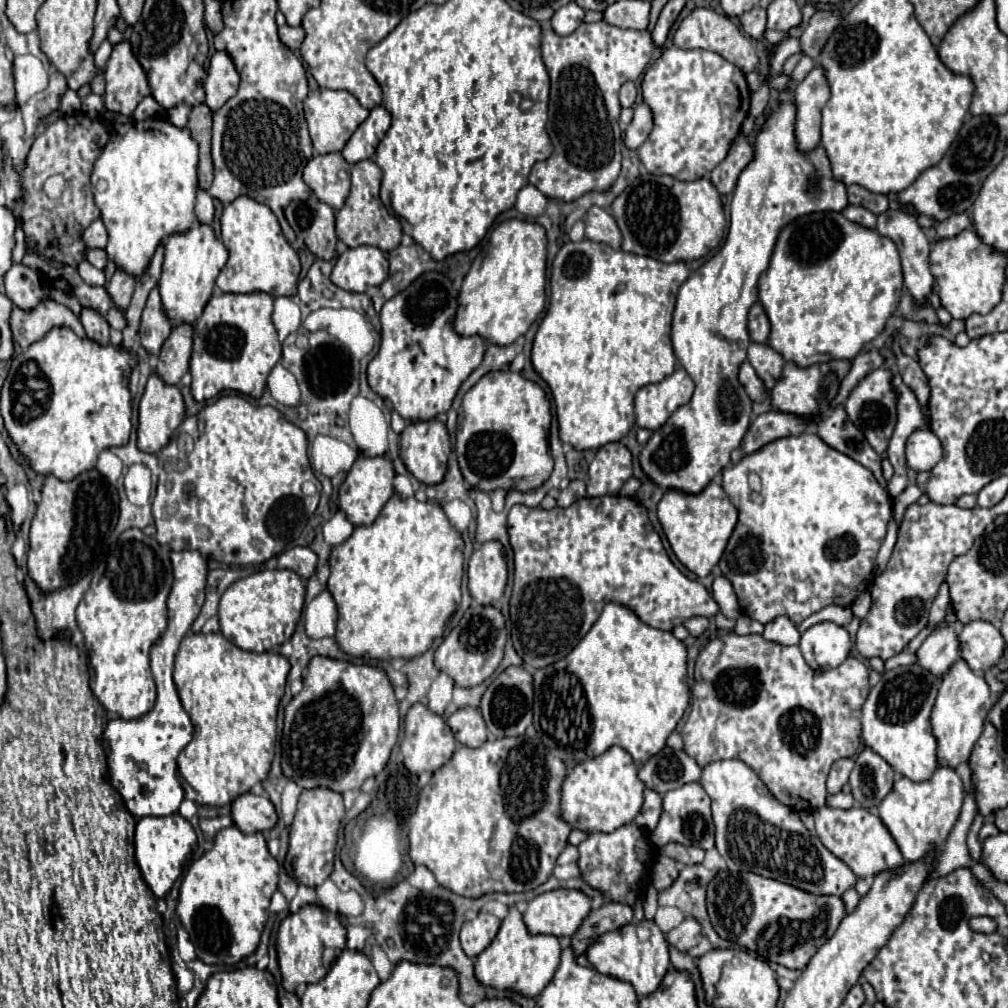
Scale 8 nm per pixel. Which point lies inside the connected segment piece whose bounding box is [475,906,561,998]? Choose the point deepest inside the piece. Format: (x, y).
(516, 960)

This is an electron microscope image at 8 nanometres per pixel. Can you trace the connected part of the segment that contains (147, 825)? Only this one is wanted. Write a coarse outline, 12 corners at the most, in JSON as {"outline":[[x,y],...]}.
{"outline":[[179,814],[137,822],[135,858],[157,898],[197,836]]}

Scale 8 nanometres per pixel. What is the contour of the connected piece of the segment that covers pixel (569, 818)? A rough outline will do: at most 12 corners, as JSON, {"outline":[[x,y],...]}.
{"outline":[[623,748],[579,762],[561,818],[587,834],[631,824],[643,782]]}

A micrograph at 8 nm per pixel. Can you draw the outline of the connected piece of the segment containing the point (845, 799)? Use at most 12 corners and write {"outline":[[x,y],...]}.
{"outline":[[851,794],[827,795],[827,806],[851,808]]}

